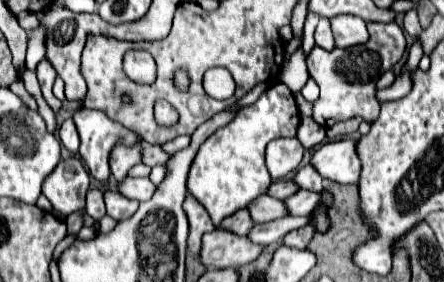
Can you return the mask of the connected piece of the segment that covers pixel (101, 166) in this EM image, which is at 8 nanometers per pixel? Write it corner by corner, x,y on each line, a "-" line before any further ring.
79,106
73,114
73,122
81,136
79,156
85,162
89,174
99,182
107,182
111,174
109,154
115,144
127,142
127,146
135,146
135,142
143,142
141,136
95,108

